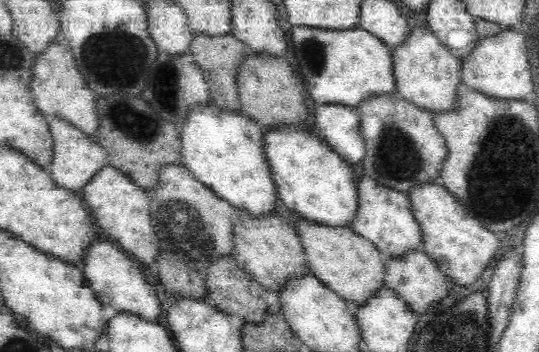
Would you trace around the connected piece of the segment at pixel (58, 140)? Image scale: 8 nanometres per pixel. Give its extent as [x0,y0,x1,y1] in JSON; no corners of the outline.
[43,116,109,191]

